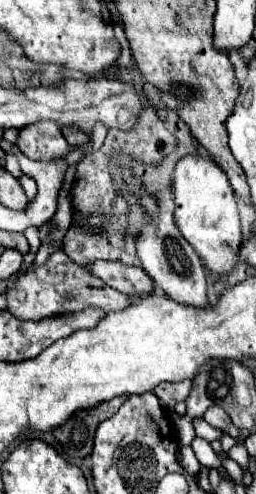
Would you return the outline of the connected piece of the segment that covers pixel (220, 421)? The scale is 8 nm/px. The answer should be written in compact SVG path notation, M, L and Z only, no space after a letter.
M213 404L207 409L205 420L211 426L221 429L233 438L240 436L240 430L231 422L228 414L217 404Z

